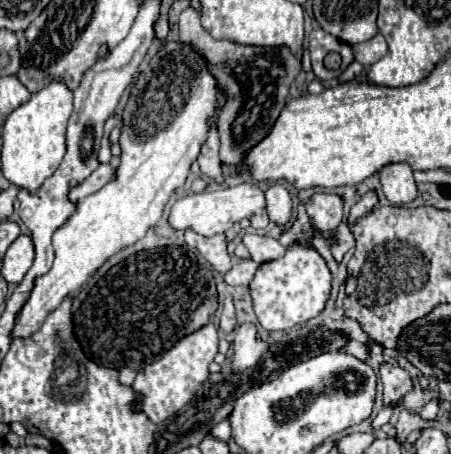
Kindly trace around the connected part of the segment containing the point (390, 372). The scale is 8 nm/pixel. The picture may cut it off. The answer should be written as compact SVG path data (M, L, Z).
M392 364L380 366L380 378L384 384L384 404L400 400L404 394L408 394L414 388L414 380L408 370Z

